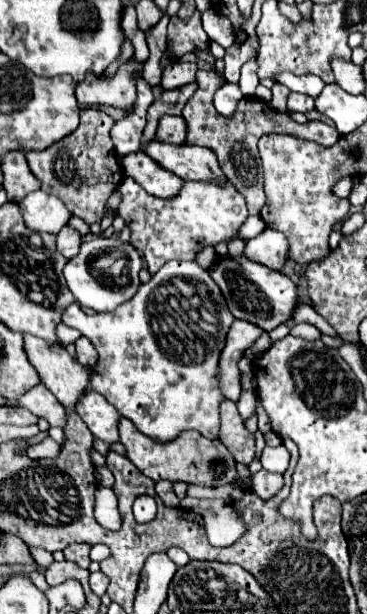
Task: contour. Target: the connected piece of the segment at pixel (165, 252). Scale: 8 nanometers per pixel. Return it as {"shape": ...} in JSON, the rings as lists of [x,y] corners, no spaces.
{"shape":[[[125,176],[119,192],[123,196],[123,202],[119,206],[119,216],[125,220],[125,224],[131,230],[131,246],[135,246],[145,262],[147,262],[147,270],[151,274],[157,274],[159,268],[169,262],[169,260],[195,260],[195,256],[201,252],[201,248],[205,246],[217,246],[219,242],[229,242],[233,238],[237,238],[239,228],[243,226],[243,222],[247,220],[247,206],[245,206],[245,198],[241,198],[241,194],[237,194],[237,190],[231,186],[231,182],[227,182],[225,186],[217,186],[215,182],[185,182],[181,194],[173,200],[161,200],[149,194],[132,178]]]}

